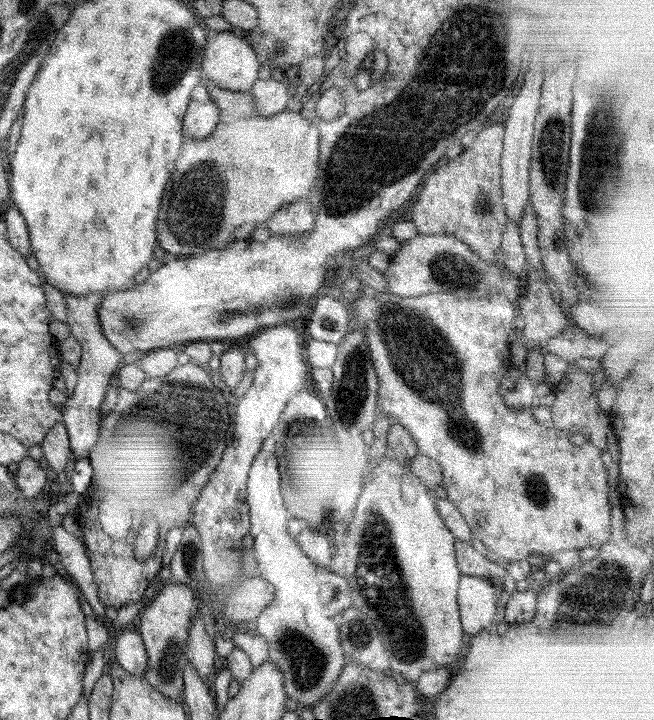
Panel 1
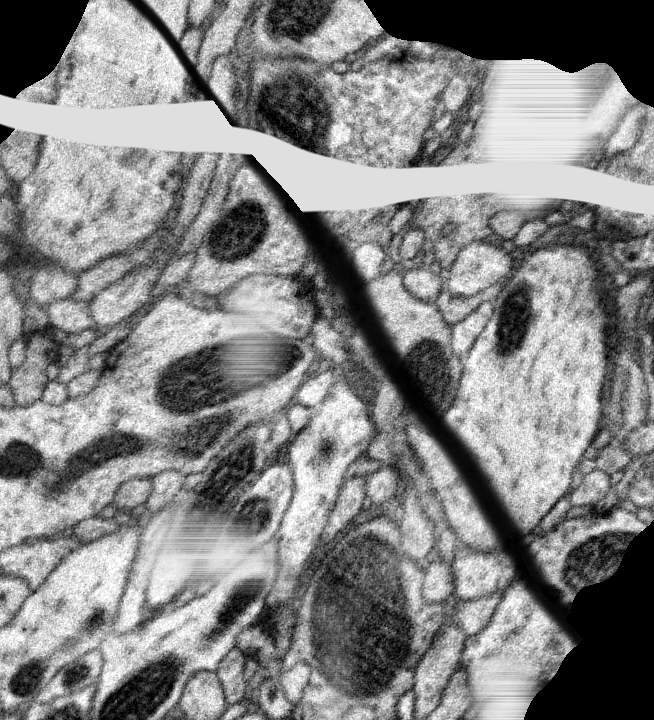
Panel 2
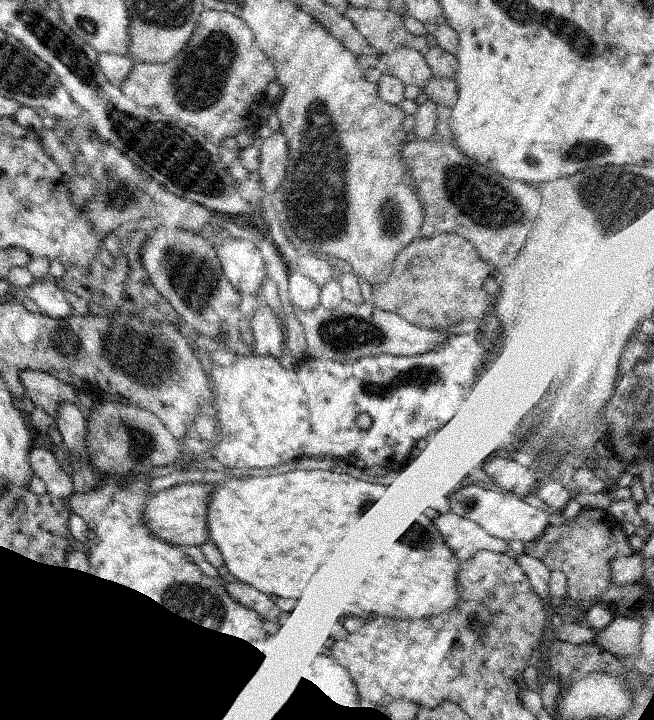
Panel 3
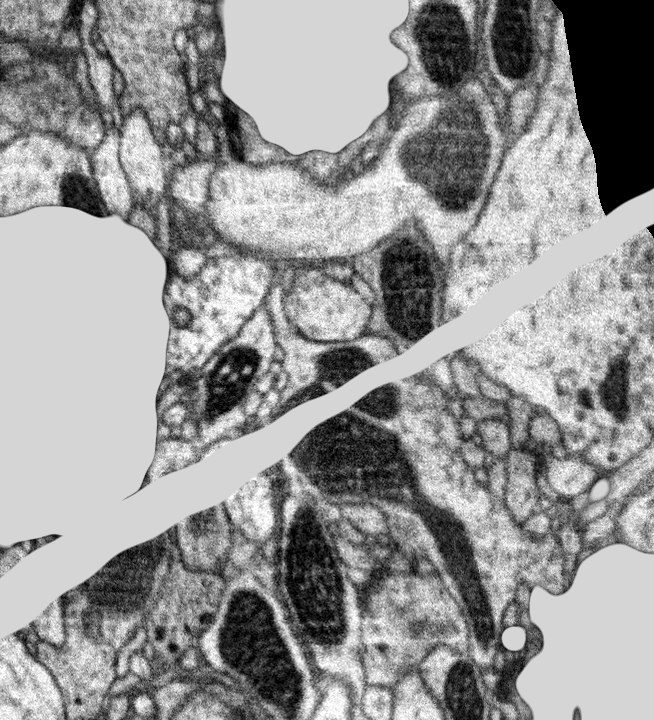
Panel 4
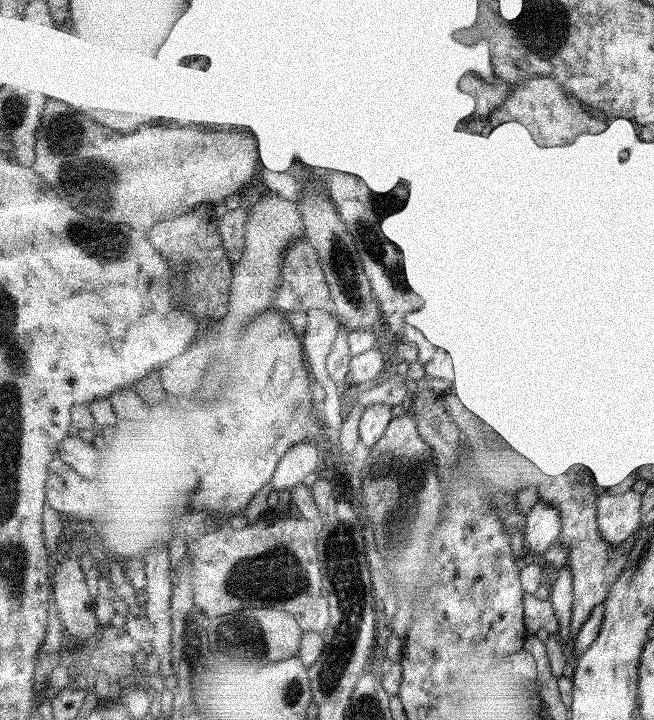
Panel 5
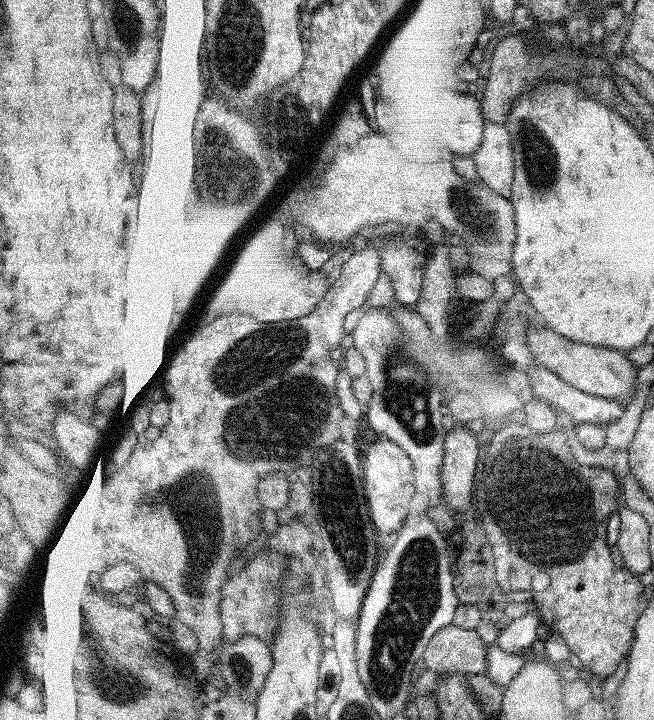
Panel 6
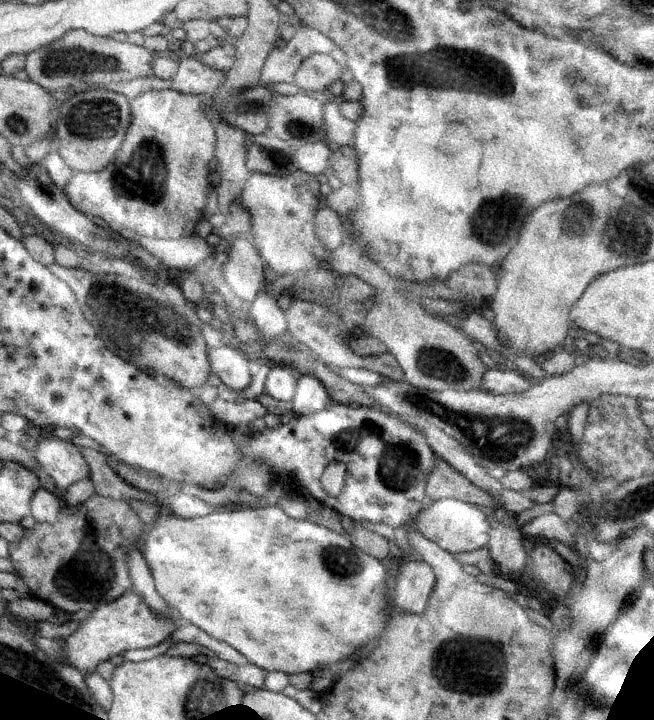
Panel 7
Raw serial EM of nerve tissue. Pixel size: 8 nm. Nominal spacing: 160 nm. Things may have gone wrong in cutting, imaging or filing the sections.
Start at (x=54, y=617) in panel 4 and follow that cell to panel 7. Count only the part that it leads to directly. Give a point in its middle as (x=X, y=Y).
(x=8, y=496)

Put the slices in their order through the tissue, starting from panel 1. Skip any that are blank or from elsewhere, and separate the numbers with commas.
1, 2, 6, 4, 3, 5, 7

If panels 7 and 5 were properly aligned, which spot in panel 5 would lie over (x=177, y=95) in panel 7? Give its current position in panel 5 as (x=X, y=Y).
(x=184, y=584)

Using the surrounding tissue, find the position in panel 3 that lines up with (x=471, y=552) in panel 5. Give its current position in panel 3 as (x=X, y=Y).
(x=81, y=252)

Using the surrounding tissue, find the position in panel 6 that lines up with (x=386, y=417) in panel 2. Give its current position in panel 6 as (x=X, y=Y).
(x=446, y=342)

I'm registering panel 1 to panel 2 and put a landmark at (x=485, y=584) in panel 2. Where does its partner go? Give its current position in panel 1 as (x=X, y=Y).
(x=81, y=368)

